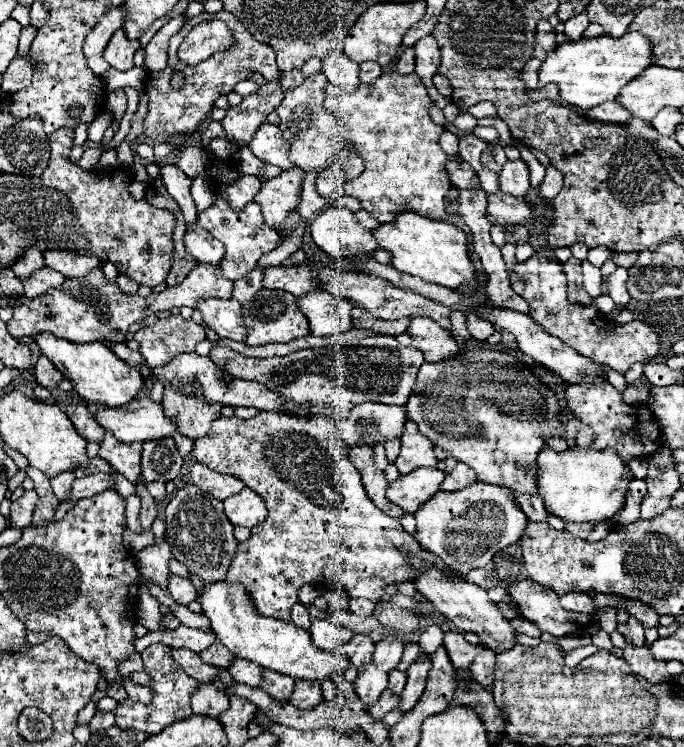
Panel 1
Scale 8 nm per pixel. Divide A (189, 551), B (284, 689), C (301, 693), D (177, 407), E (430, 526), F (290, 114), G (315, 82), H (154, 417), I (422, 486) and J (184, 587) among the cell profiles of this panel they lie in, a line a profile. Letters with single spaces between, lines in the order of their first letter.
A
B
C
D
E
F G
H
I
J

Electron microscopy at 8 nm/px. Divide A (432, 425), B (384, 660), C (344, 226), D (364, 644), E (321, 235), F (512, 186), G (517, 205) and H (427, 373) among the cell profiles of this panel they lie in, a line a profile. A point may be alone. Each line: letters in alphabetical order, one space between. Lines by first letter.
A H
B
C E
D
F
G

